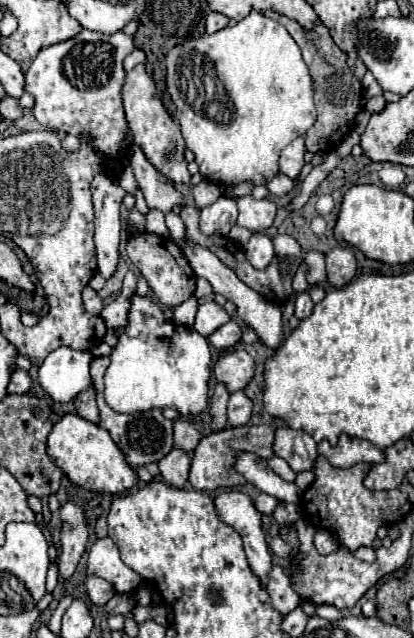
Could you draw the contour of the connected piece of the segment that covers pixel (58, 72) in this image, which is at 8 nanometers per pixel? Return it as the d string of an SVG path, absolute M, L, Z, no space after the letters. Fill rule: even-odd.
M83 29L79 35L41 49L29 71L25 73L25 93L35 99L35 119L57 133L73 133L77 137L91 135L93 151L101 153L107 161L103 169L107 175L119 175L127 163L125 137L131 135L123 103L121 87L125 81L123 59L135 49L133 39L123 31L113 35Z

